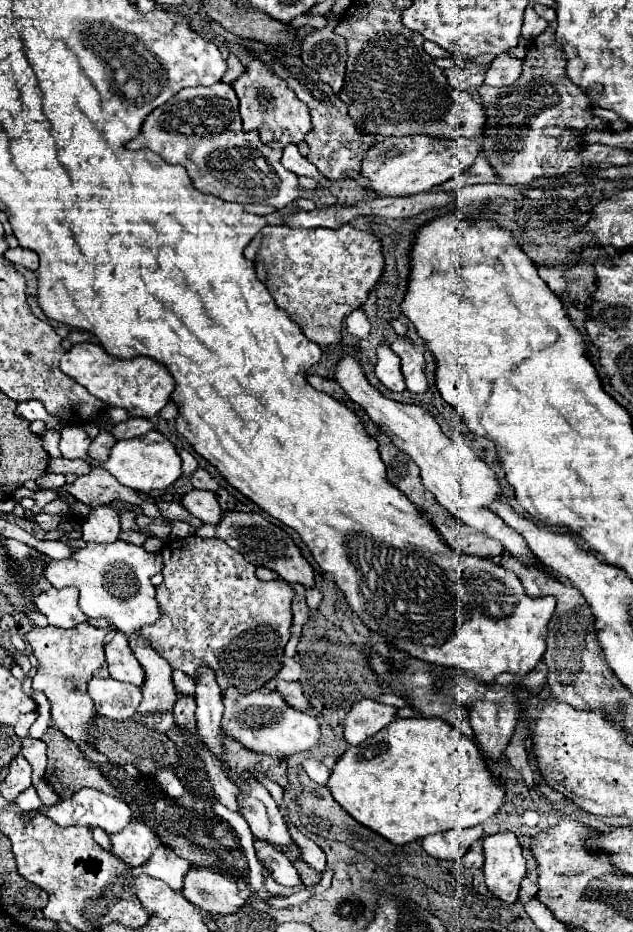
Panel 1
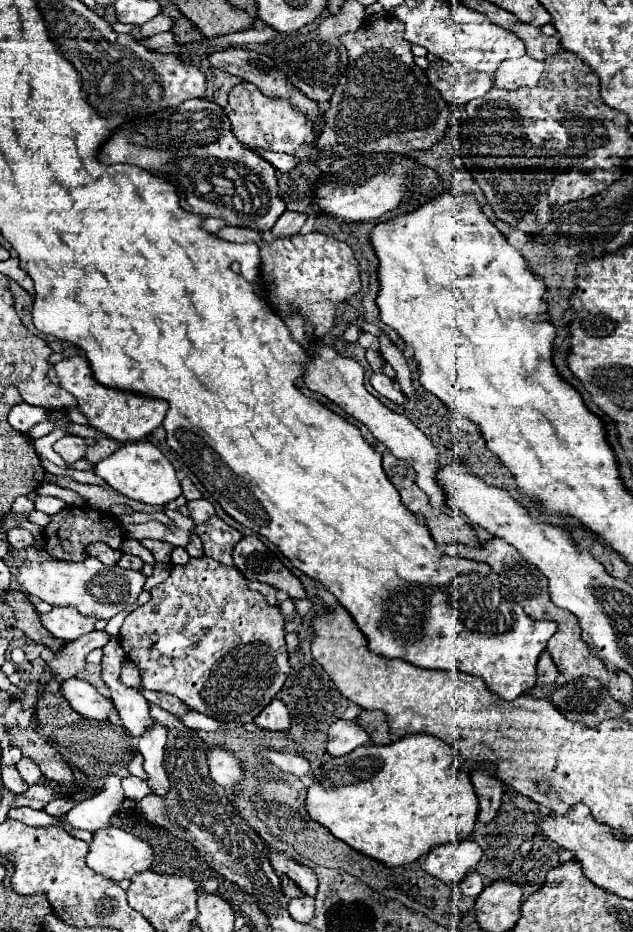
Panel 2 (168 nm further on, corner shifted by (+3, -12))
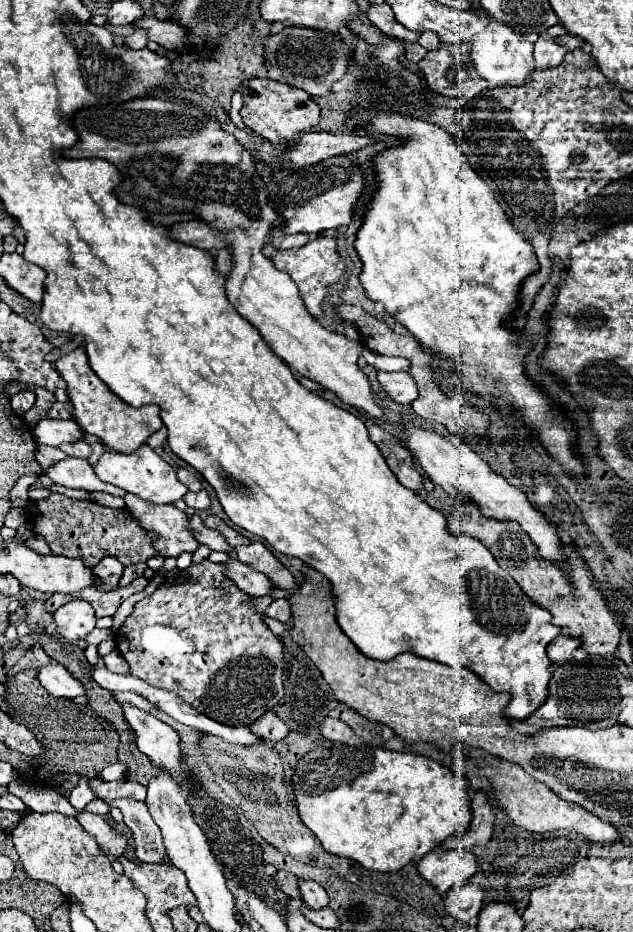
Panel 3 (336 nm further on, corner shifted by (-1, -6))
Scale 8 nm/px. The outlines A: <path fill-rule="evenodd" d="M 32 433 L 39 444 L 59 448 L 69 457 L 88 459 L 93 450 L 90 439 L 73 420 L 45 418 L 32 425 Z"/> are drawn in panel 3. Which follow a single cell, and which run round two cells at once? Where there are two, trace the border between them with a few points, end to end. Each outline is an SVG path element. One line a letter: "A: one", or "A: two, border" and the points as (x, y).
A: two, border (86, 438), (64, 443), (59, 448)

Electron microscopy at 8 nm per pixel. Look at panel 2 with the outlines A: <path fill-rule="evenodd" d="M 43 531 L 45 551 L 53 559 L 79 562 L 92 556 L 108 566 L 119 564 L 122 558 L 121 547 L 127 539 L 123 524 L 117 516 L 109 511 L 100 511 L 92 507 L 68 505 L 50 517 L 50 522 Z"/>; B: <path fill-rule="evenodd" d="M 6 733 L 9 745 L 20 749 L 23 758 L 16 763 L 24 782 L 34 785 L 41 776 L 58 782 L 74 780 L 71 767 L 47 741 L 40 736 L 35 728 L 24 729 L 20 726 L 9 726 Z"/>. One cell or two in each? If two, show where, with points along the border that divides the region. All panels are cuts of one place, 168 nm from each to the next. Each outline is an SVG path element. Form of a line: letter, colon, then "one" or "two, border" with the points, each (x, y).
A: two, border (120, 550), (109, 547), (105, 543), (97, 542), (93, 543), (86, 550), (89, 555)
B: two, border (23, 757), (29, 758), (43, 775)

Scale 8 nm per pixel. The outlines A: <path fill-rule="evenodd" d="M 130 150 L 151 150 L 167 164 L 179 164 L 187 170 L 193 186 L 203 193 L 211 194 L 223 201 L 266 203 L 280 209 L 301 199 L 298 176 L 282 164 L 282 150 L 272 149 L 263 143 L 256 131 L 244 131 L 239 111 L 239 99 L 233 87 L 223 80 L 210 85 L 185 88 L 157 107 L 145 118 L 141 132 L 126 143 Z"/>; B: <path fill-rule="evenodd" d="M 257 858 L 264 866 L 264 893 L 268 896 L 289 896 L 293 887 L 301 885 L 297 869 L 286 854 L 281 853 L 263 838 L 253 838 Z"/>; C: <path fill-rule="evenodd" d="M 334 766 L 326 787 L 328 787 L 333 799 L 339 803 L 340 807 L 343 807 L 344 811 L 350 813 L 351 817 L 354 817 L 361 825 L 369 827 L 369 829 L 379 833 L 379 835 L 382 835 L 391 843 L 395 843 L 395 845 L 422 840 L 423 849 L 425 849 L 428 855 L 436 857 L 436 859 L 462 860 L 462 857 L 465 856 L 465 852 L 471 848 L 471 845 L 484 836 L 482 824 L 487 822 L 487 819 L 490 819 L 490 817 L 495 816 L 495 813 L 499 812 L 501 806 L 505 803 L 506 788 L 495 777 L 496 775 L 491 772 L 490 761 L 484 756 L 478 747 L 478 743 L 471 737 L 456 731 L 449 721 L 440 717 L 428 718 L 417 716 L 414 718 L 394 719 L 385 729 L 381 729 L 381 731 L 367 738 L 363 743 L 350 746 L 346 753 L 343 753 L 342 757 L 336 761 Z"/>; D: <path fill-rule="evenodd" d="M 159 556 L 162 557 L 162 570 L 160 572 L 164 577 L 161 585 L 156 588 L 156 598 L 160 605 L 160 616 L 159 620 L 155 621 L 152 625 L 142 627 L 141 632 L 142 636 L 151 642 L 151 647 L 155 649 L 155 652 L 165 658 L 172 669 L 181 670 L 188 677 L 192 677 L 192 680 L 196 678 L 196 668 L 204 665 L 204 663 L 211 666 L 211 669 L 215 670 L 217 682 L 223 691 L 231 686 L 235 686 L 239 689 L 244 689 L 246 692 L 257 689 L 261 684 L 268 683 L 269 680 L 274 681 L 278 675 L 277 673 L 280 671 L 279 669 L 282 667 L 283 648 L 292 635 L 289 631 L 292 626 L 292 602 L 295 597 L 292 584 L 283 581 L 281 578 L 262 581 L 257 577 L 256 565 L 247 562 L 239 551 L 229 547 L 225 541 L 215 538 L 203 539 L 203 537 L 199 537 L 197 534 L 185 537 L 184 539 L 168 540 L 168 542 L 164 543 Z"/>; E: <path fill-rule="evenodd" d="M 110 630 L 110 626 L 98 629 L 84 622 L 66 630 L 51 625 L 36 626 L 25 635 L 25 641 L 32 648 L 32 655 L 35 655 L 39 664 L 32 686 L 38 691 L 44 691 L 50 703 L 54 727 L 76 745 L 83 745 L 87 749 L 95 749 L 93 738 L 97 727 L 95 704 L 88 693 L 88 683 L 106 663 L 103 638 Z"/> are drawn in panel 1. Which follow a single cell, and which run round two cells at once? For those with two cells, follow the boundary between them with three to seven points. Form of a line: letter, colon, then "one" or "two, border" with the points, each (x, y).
A: one
B: two, border (264, 870), (276, 882), (290, 887)
C: two, border (481, 824), (433, 832), (421, 839)
D: one
E: one

